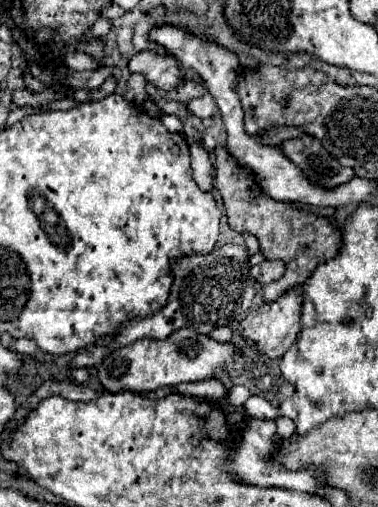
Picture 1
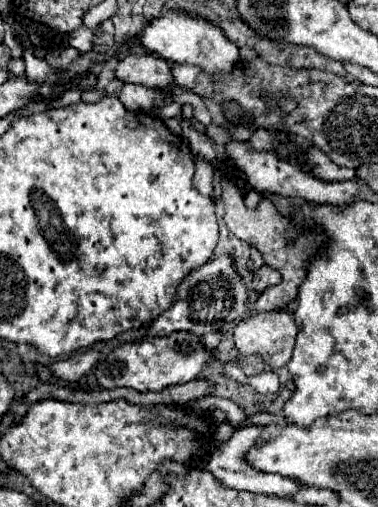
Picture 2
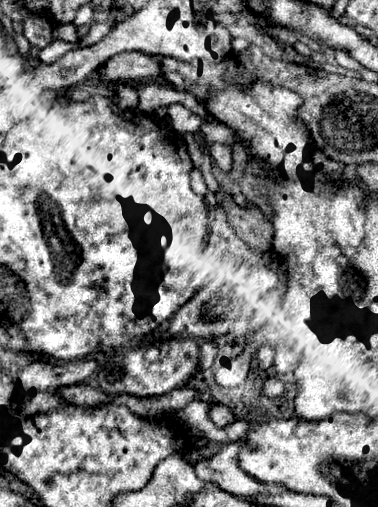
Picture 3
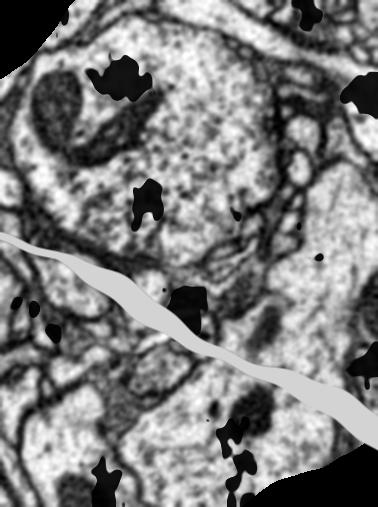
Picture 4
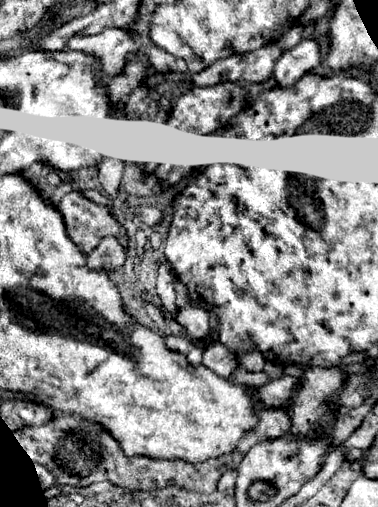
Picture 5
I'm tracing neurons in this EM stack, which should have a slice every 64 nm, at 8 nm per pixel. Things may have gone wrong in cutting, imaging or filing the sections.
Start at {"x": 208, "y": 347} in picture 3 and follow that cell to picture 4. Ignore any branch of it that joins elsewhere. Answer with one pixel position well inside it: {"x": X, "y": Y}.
{"x": 98, "y": 329}

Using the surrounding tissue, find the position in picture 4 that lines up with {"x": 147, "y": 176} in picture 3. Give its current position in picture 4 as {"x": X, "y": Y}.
{"x": 236, "y": 172}

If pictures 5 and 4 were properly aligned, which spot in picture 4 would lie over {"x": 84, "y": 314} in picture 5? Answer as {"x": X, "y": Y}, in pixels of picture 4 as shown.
{"x": 252, "y": 342}

